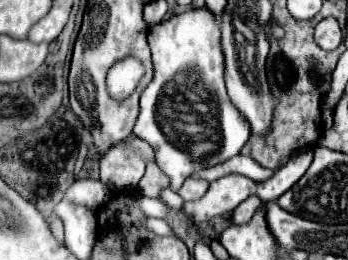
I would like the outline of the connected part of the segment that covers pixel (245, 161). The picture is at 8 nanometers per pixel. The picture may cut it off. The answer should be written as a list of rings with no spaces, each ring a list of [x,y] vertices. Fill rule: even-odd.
[[[237,154],[237,156],[233,156],[231,160],[219,164],[219,166],[213,166],[213,168],[209,168],[209,170],[203,170],[203,172],[199,172],[199,174],[195,174],[195,176],[213,182],[213,180],[223,178],[223,176],[227,176],[227,174],[241,174],[241,176],[247,176],[247,178],[251,178],[251,180],[255,180],[255,182],[263,182],[263,180],[271,178],[271,176],[275,174],[275,170],[267,170],[267,168],[259,166],[253,158],[243,156],[243,154]]]

